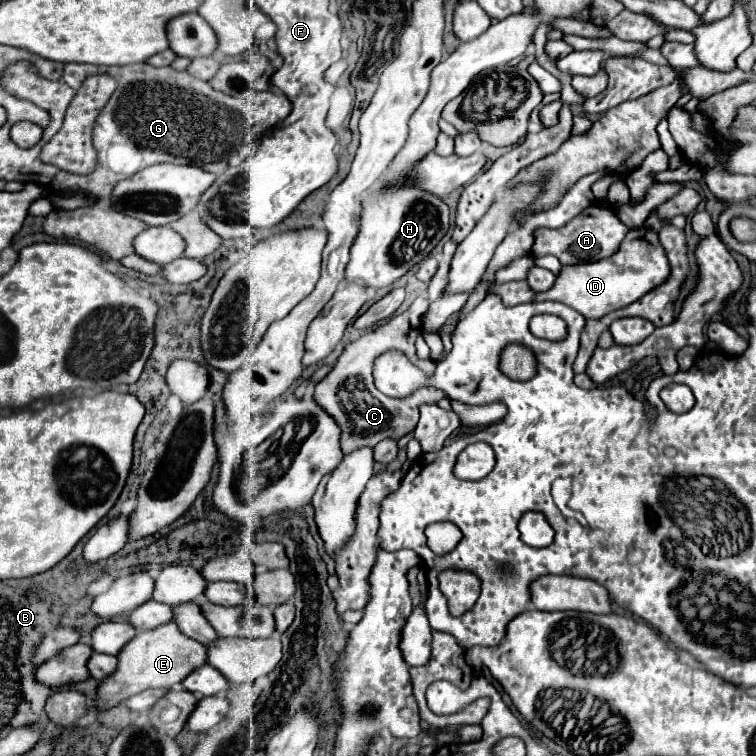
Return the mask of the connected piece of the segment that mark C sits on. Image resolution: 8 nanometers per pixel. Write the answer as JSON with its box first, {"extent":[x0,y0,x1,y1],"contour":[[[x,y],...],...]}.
{"extent":[314,293,442,453],"contour":[[[424,293],[402,315],[390,317],[390,321],[386,321],[384,325],[368,331],[358,341],[346,345],[346,349],[338,357],[334,369],[316,385],[316,391],[314,391],[316,403],[324,411],[328,411],[328,415],[332,415],[332,419],[342,429],[342,433],[340,433],[342,453],[352,453],[360,447],[374,447],[382,439],[398,441],[400,437],[414,431],[414,427],[418,423],[418,415],[420,415],[420,411],[418,411],[420,405],[438,403],[442,399],[442,397],[436,397],[436,393],[430,389],[420,389],[420,391],[416,391],[416,395],[412,395],[408,399],[392,399],[376,389],[374,377],[372,377],[372,363],[374,363],[376,355],[384,353],[388,349],[404,351],[412,359],[412,363],[420,365],[420,369],[426,373],[432,373],[436,369],[436,361],[418,359],[416,347],[414,347],[416,333],[420,329],[420,319],[426,313],[426,309],[428,309],[428,301],[426,301],[426,293]]]}

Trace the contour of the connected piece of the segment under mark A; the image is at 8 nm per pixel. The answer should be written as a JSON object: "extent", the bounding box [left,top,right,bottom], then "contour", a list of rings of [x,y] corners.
{"extent":[532,201,630,265],"contour":[[[604,201],[588,205],[582,213],[578,213],[572,221],[568,221],[560,229],[536,229],[534,231],[534,245],[532,245],[532,255],[534,257],[544,257],[544,255],[554,255],[560,259],[562,265],[578,265],[578,263],[588,263],[588,261],[600,261],[610,257],[612,253],[618,251],[622,239],[626,237],[630,229],[618,219],[616,209]]]}

